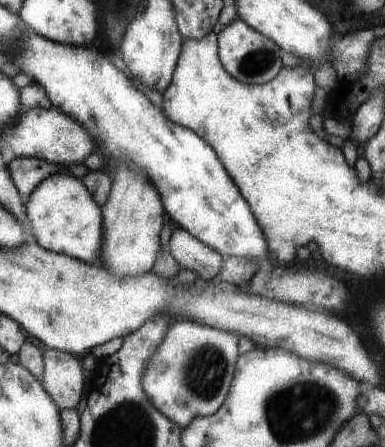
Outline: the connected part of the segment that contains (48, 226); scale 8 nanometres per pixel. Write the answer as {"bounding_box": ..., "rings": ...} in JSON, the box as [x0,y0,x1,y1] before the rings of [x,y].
{"bounding_box":[25,171,104,262],"rings":[[[68,171],[50,175],[25,201],[36,242],[48,250],[82,258],[86,262],[94,262],[98,256],[101,258],[101,246],[104,244],[103,207],[96,202],[83,179],[76,178]]]}

